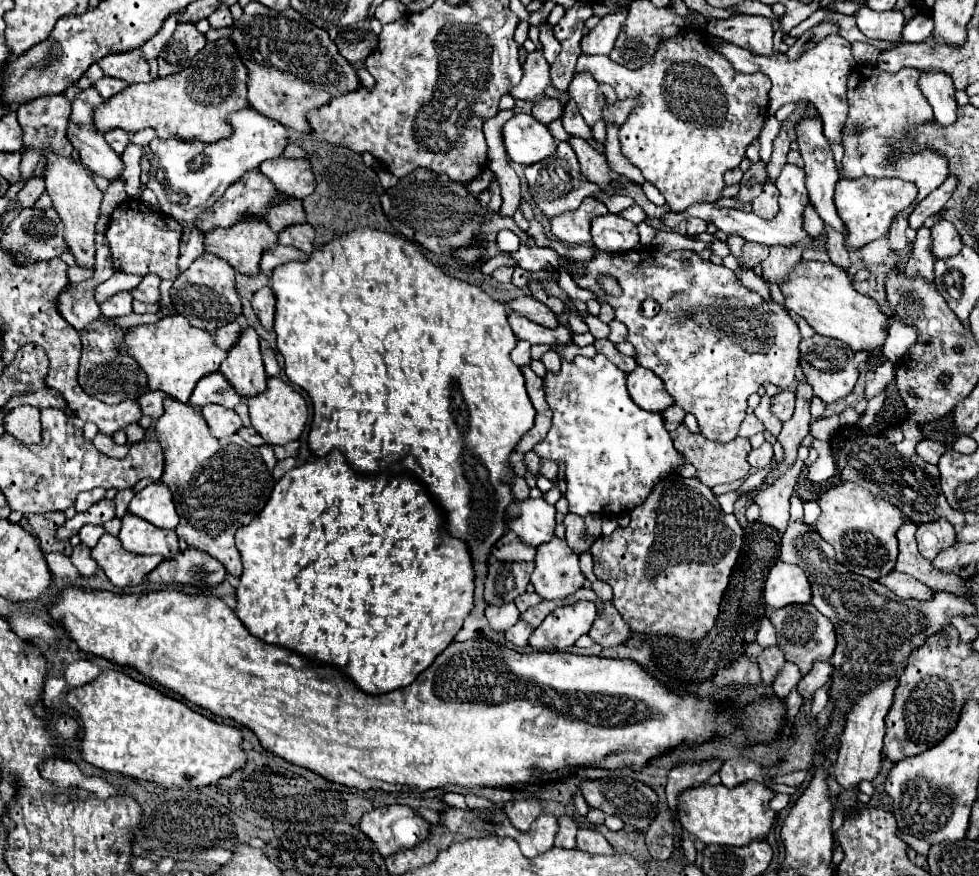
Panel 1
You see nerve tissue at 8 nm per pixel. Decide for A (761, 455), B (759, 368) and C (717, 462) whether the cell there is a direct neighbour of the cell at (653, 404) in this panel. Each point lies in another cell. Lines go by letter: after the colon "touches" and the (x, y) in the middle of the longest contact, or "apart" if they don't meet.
A: apart
B: touches (661, 380)
C: apart

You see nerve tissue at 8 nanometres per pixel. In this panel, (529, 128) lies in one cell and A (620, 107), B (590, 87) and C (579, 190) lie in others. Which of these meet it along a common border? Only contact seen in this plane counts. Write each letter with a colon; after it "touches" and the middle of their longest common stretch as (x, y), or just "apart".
A: apart
B: apart
C: touches (546, 158)

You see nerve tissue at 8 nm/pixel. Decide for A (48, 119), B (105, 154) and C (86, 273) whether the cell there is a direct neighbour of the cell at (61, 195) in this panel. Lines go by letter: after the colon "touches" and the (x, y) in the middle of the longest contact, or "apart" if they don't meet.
A: touches (55, 151)
B: touches (85, 164)
C: touches (85, 266)

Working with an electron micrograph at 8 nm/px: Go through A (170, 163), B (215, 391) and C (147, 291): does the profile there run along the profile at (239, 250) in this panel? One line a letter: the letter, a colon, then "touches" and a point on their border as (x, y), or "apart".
A: touches (203, 243)
B: apart
C: apart

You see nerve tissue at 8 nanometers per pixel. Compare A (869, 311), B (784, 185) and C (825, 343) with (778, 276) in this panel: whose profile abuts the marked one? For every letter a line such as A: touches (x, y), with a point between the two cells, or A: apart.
A: touches (790, 272)
B: touches (787, 247)
C: apart

